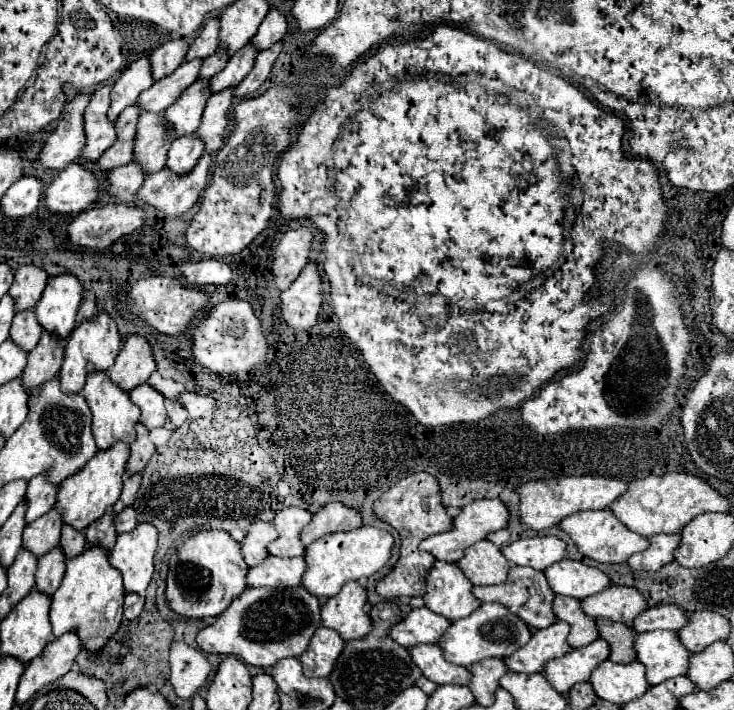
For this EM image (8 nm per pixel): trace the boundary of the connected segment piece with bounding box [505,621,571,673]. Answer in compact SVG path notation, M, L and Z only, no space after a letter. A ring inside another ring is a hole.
M561 621L553 623L553 627L539 629L533 633L533 639L525 645L525 649L505 659L505 663L515 673L539 673L551 659L559 659L571 651L567 635L569 635L569 623Z

